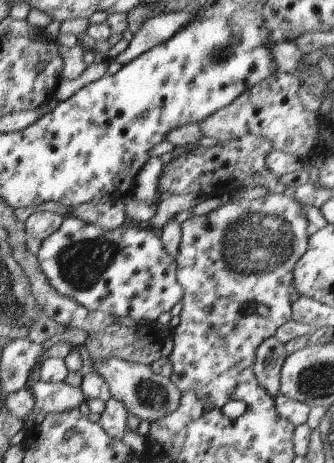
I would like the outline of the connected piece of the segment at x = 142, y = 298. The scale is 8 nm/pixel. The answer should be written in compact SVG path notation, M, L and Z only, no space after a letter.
M66 215L59 227L49 237L40 241L36 257L51 288L59 295L74 298L85 312L97 311L116 318L130 317L135 322L145 319L155 323L161 313L169 311L182 298L183 291L176 280L175 260L165 253L158 231L154 229L121 225L117 229L107 231Z

